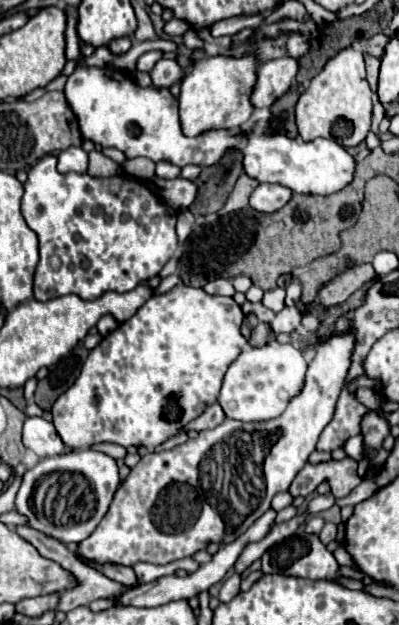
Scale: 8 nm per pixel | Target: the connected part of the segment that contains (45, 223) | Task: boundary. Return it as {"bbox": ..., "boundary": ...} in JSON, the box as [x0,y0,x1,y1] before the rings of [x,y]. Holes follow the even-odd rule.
{"bbox":[22,156,178,300],"boundary":[[[44,156],[42,160],[38,160],[38,164],[34,164],[28,172],[28,180],[24,182],[24,196],[22,196],[22,216],[26,220],[26,224],[36,232],[38,240],[40,240],[40,262],[34,274],[34,298],[36,300],[48,300],[48,298],[58,298],[58,296],[66,296],[66,294],[76,294],[84,300],[94,300],[106,292],[130,292],[134,290],[138,284],[158,276],[158,272],[164,268],[164,264],[172,258],[172,254],[178,248],[178,238],[176,238],[176,210],[168,208],[156,194],[152,194],[148,190],[148,186],[136,178],[130,176],[112,176],[112,178],[92,178],[88,174],[60,174],[56,170],[56,158],[54,156]],[[52,256],[60,258],[60,268],[52,270],[48,266],[48,260]]]}

